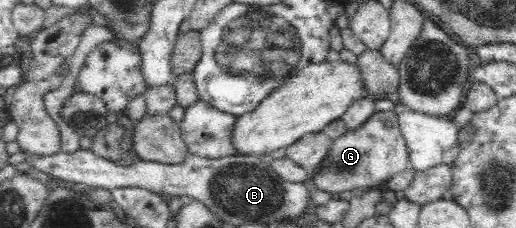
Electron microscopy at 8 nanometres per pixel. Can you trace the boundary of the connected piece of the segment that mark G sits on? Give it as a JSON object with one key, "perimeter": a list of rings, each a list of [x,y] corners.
{"perimeter":[[[375,111],[360,128],[332,141],[329,151],[321,160],[320,170],[314,174],[313,184],[318,190],[347,196],[356,188],[382,188],[390,178],[404,172],[409,166],[408,147],[396,112]]]}

